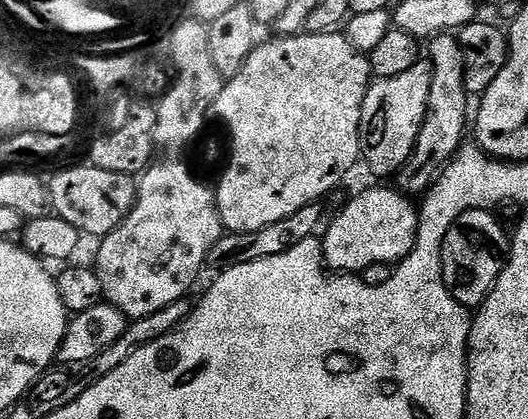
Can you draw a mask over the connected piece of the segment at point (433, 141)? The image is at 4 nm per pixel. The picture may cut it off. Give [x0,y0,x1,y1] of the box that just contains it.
[396,34,472,198]

